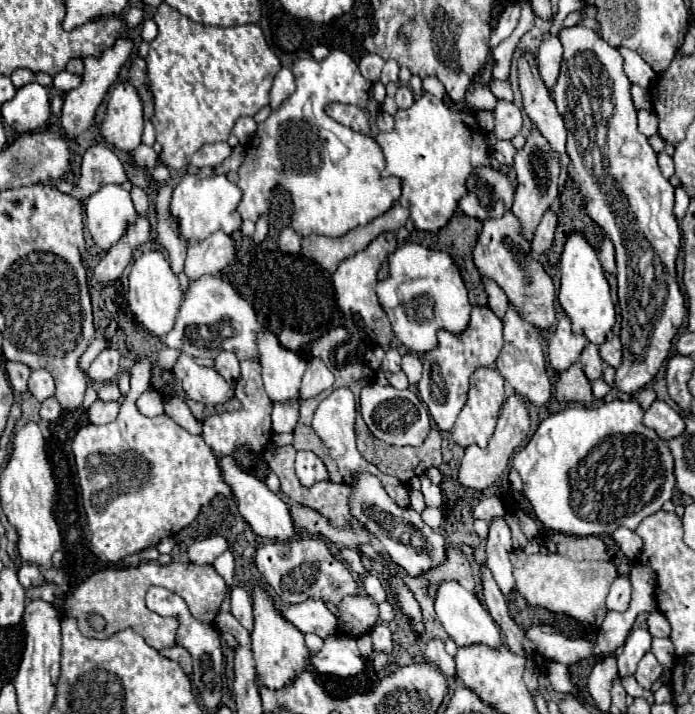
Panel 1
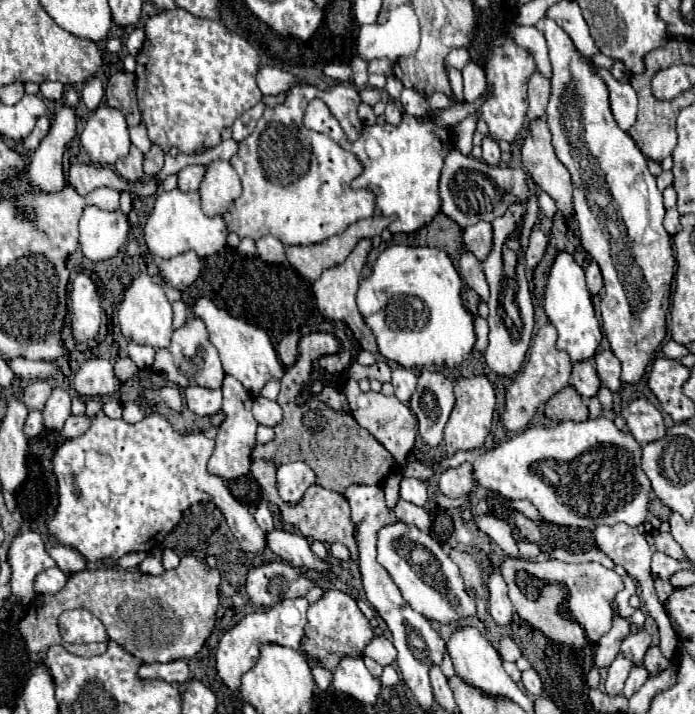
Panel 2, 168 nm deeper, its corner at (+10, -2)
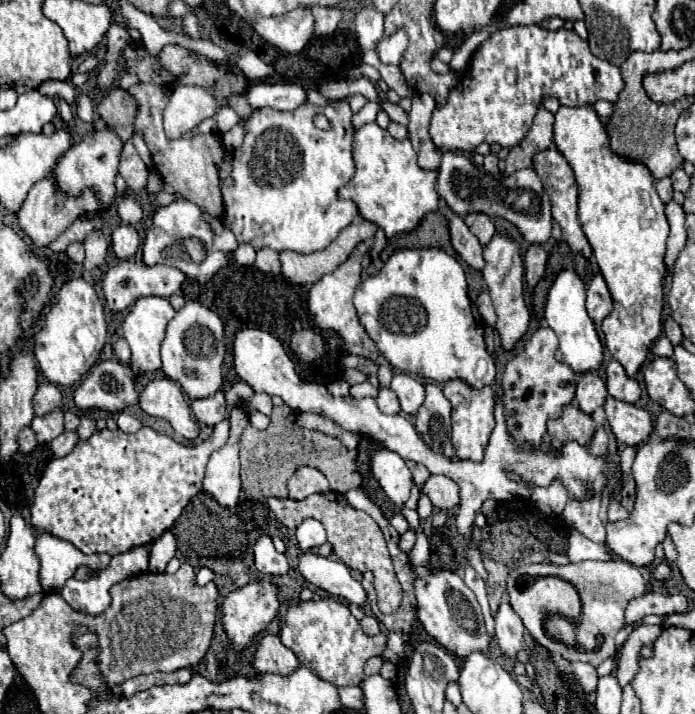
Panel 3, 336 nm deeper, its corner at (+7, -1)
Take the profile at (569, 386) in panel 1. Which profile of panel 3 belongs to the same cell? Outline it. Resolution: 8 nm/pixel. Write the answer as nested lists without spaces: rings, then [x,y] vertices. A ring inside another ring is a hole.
[[[568,405],[568,409],[564,409],[560,419],[548,421],[548,435],[554,451],[560,451],[568,441],[590,445],[594,431],[596,423],[592,421],[592,417],[580,413],[580,409],[576,409],[574,405]]]

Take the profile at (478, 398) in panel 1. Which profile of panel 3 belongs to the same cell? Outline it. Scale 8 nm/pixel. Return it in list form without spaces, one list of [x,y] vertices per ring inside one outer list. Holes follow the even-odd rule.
[[[448,381],[442,387],[446,399],[452,403],[452,445],[458,459],[480,461],[484,457],[486,443],[494,429],[494,391],[490,387],[472,389],[462,381]]]

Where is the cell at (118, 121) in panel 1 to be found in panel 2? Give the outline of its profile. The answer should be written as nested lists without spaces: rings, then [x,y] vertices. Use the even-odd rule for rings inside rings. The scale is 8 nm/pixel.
[[[99,106],[87,120],[81,134],[81,144],[95,164],[115,164],[117,158],[129,154],[129,126],[121,110],[113,106]]]

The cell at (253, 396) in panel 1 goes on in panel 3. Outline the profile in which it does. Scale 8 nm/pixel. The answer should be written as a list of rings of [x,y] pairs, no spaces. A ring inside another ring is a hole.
[[[234,407],[230,413],[230,439],[224,447],[216,449],[210,455],[206,465],[206,475],[202,491],[212,495],[222,507],[234,509],[240,497],[240,459],[238,459],[238,441],[244,425],[248,425],[248,415],[242,407]]]

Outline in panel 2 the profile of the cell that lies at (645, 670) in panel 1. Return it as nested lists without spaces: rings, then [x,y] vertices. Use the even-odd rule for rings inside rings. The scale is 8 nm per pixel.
[[[637,664],[637,666],[633,666],[633,670],[631,670],[631,674],[629,674],[627,682],[625,682],[623,694],[625,694],[627,698],[631,698],[631,696],[633,696],[633,694],[647,682],[647,678],[649,678],[649,672],[647,672],[645,664]]]

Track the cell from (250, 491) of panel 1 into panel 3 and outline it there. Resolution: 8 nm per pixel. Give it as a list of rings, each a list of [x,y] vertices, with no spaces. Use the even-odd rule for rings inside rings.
[[[316,553],[300,555],[300,573],[316,587],[328,591],[332,597],[340,597],[348,603],[364,607],[368,603],[368,593],[360,581],[352,579],[350,569],[336,559],[320,557]]]

